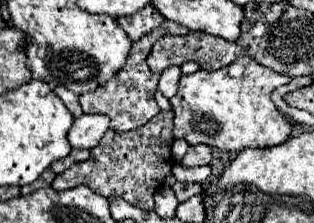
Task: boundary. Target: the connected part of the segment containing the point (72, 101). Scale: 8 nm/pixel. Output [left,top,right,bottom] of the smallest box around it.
[55,86,83,118]

